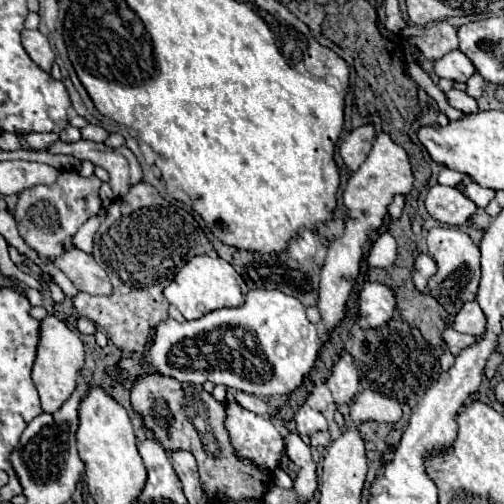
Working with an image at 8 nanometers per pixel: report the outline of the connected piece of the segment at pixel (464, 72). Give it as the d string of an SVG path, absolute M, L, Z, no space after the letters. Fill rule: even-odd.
M458 49L450 51L442 59L438 59L434 63L434 69L436 69L438 77L444 77L444 79L450 79L456 83L466 83L476 73L474 63Z

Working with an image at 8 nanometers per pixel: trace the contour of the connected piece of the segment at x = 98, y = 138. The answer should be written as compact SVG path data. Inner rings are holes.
M86 125L80 132L83 139L96 143L102 143L108 137L108 131L104 131L102 127L96 127L96 125Z

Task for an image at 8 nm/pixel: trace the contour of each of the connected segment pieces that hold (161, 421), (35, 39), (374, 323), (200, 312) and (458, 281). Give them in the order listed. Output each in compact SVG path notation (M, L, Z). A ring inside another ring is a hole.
M144 373L132 385L132 407L142 415L144 427L154 433L154 439L160 445L186 449L196 457L202 485L212 501L218 491L226 491L230 499L260 499L268 491L272 475L234 455L224 429L224 403L214 401L202 385L182 383L162 373Z
M24 29L22 31L22 45L26 49L26 53L30 55L30 59L42 67L44 71L50 71L52 63L54 63L54 53L50 49L50 43L48 39L40 33L40 31L30 31L30 29Z
M364 283L358 295L360 329L378 329L394 315L394 293L382 283Z
M196 255L178 271L174 281L164 289L164 297L168 299L170 305L178 307L178 311L186 319L200 319L210 311L222 307L240 307L244 303L244 295L238 279L240 275L234 271L234 267L228 261L210 255Z
M450 227L430 229L426 235L426 243L428 243L430 257L438 265L438 271L428 281L430 295L448 313L454 313L458 311L458 307L462 307L462 303L472 301L476 297L476 289L480 283L480 249L466 231L450 229Z

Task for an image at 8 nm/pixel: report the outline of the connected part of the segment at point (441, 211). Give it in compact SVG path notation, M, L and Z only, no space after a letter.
M444 185L430 187L424 205L436 221L450 227L462 227L466 219L470 219L470 215L476 211L476 205L470 203L470 199L466 199L460 189Z

